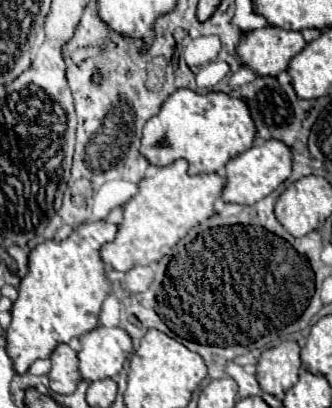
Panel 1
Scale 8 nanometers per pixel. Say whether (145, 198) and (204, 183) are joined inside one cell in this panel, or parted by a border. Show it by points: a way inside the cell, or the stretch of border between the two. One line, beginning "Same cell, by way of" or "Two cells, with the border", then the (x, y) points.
Same cell, by way of (164, 202)

